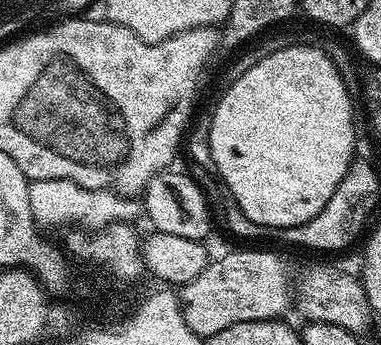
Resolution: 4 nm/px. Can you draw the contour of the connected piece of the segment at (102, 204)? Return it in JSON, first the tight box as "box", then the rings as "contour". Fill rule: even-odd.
{"box":[28,180,134,232],"contour":[[[36,180],[28,188],[28,204],[32,204],[32,216],[39,227],[66,226],[85,228],[93,232],[117,222],[133,223],[134,214],[125,197],[112,190],[89,190],[68,180]]]}

